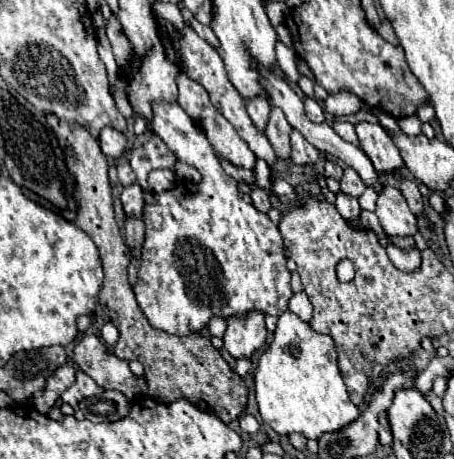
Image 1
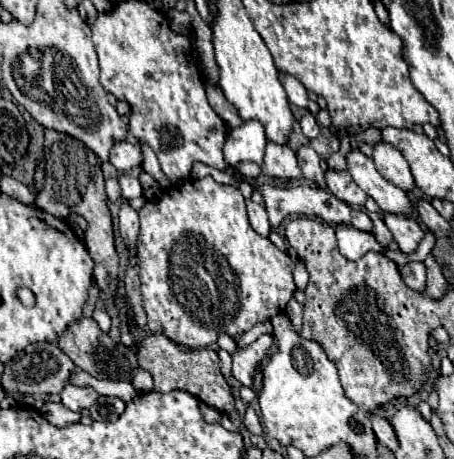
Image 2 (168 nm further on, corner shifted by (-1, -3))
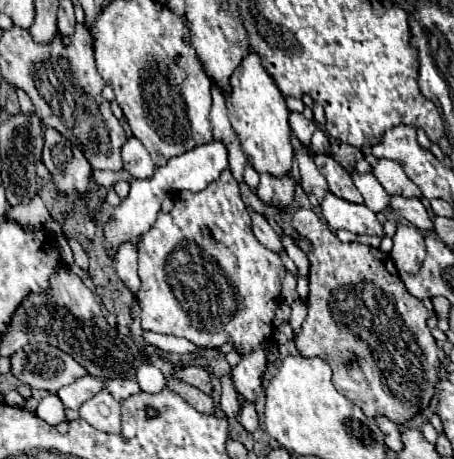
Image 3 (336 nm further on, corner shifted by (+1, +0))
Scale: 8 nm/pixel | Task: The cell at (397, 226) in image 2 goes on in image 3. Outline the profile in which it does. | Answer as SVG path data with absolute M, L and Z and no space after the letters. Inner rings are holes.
M398 224L394 234L394 248L390 252L398 272L412 272L416 274L424 262L424 236L414 226Z

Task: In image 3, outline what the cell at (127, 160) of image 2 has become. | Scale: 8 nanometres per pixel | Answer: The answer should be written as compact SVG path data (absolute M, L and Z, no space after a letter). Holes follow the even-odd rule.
M134 136L122 146L122 162L124 170L128 170L134 178L150 178L154 174L154 162L150 160L148 150Z

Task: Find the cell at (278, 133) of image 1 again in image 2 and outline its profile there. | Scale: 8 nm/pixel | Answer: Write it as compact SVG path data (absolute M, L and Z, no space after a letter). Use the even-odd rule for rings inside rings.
M276 143L266 145L262 173L268 177L276 177L276 179L298 179L298 177L302 177L294 151L288 145L276 145Z

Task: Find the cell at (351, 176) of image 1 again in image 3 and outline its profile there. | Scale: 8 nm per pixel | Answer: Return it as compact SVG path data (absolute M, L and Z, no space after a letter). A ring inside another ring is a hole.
M316 154L314 162L316 162L318 170L324 174L324 178L328 180L328 186L330 186L332 194L336 194L338 198L344 198L348 202L354 202L354 204L364 202L362 194L354 186L354 180L352 180L350 172L346 172L332 156Z

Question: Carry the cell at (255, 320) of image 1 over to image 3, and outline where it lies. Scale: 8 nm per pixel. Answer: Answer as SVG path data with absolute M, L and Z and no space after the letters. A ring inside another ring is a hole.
M262 342L262 346L244 354L238 366L232 368L232 380L234 380L238 394L242 394L250 402L254 402L262 390L262 372L268 362L266 360L268 352L270 352L268 342Z

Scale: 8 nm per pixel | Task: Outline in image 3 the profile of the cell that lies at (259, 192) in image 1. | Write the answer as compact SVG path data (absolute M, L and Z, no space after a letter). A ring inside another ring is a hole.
M248 208L248 212L250 212L250 218L252 218L254 236L260 240L260 244L264 244L266 248L270 248L274 252L280 252L282 250L282 242L280 242L278 234L274 232L274 228L268 224L268 220L262 214L254 212L252 208Z

